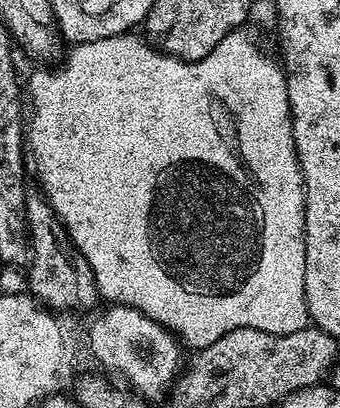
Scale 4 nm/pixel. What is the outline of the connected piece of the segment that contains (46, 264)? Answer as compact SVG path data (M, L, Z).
M28 196L27 235L31 238L31 260L26 270L27 281L31 284L31 296L52 311L94 310L94 305L101 301L99 289L95 286L95 276L87 265L87 260L76 255L65 240L65 230L59 224L59 218L52 211L51 204L42 196Z

